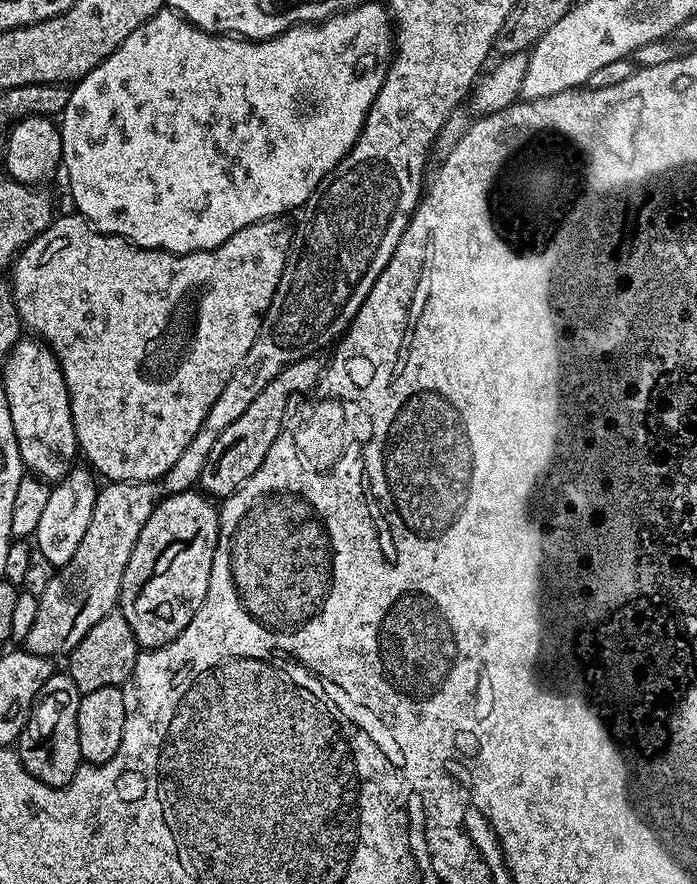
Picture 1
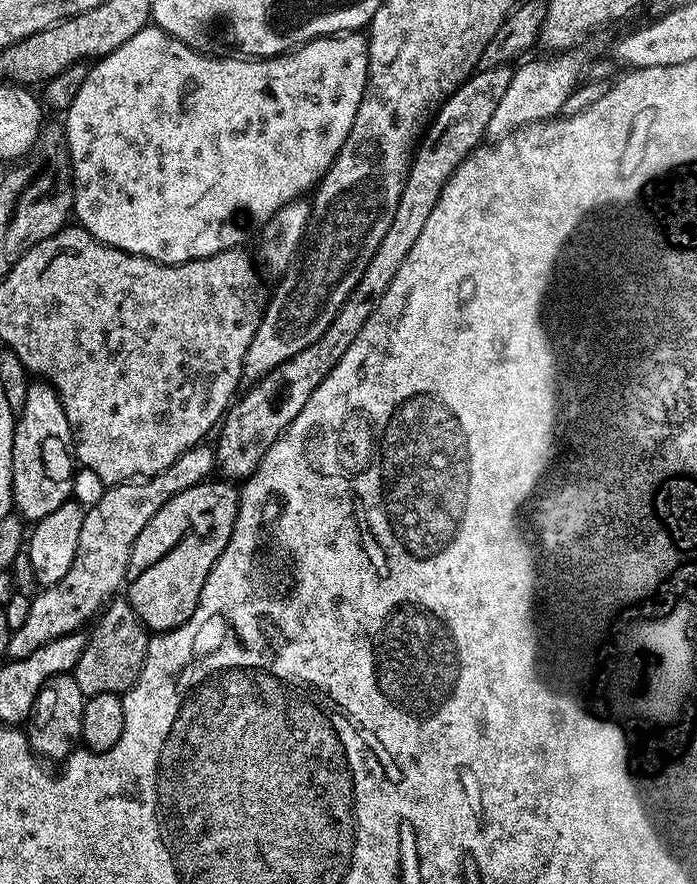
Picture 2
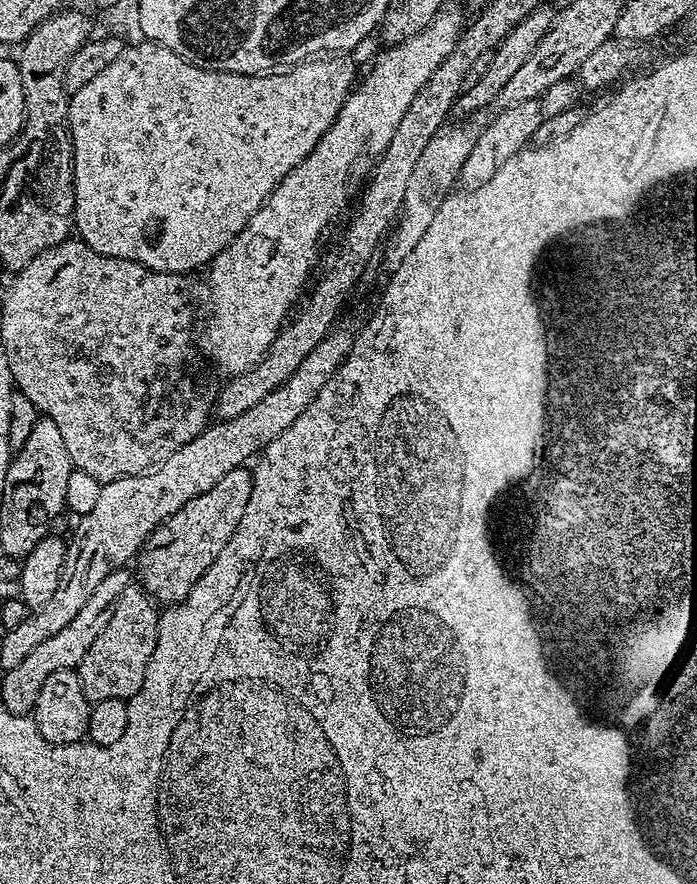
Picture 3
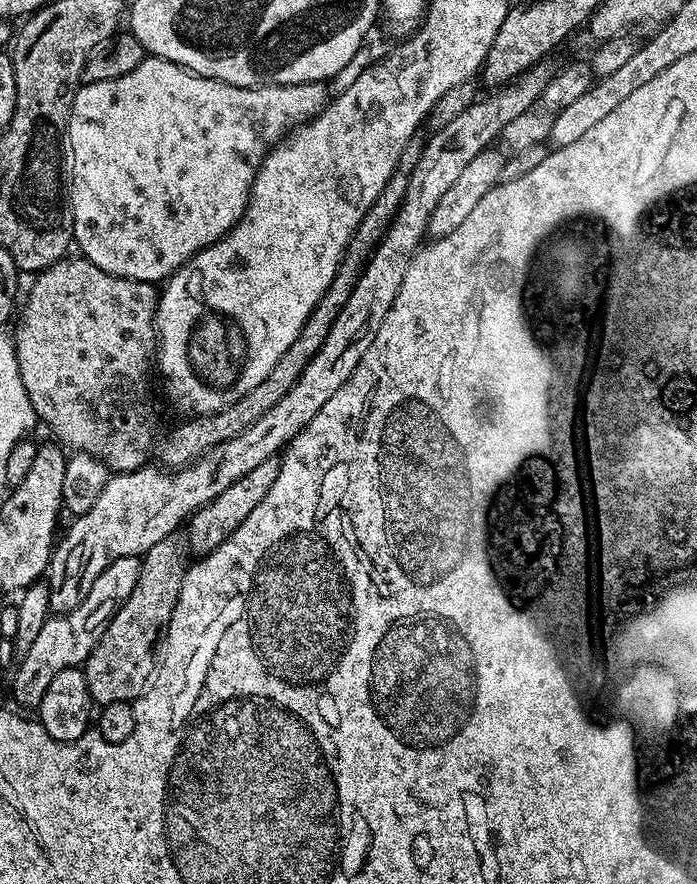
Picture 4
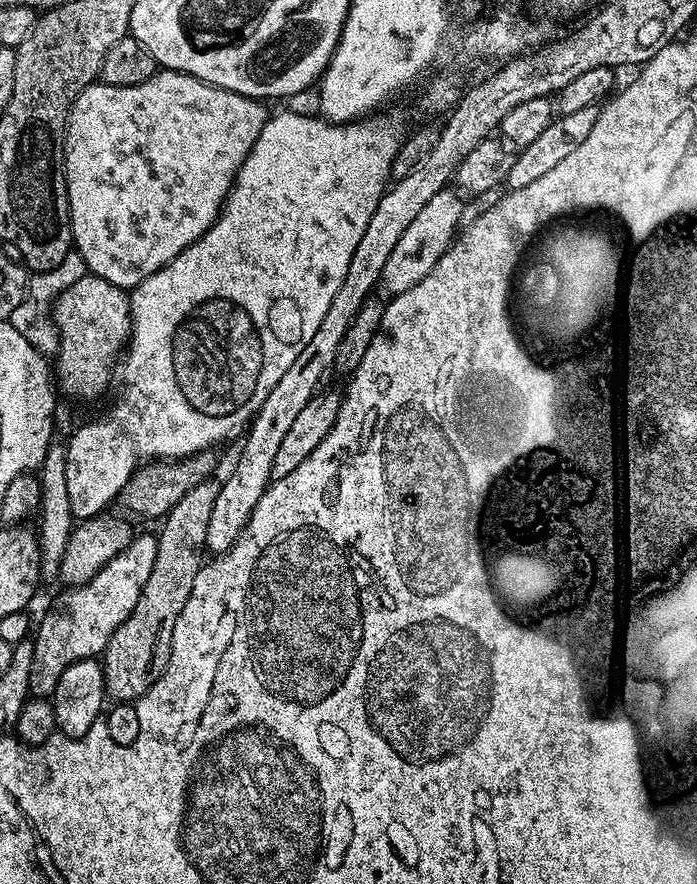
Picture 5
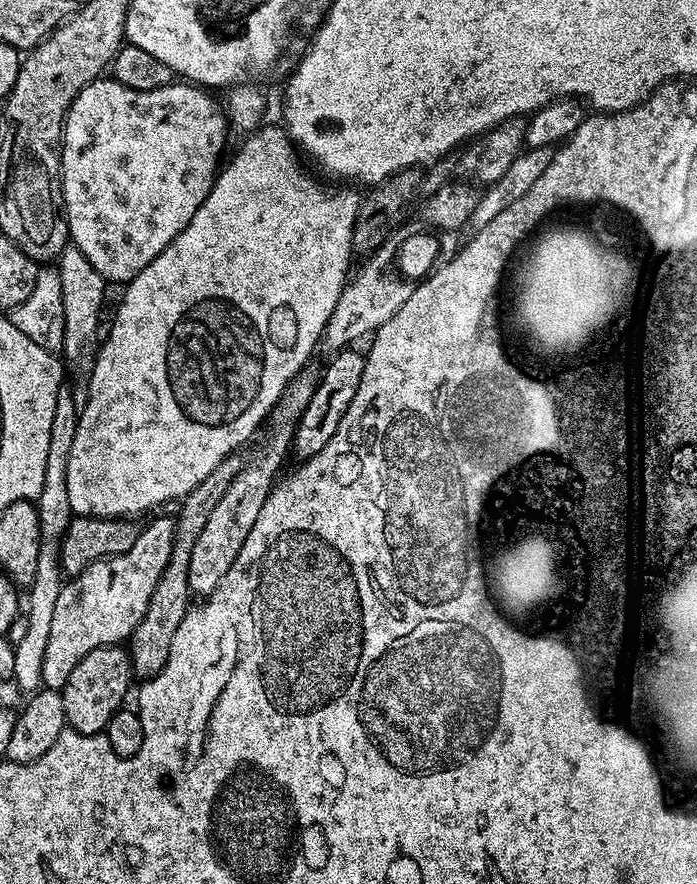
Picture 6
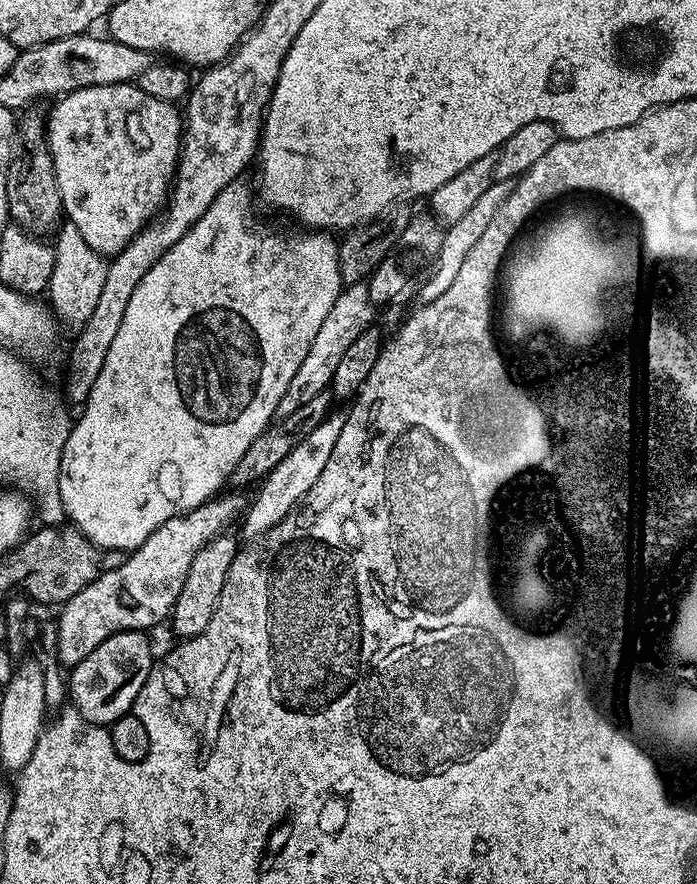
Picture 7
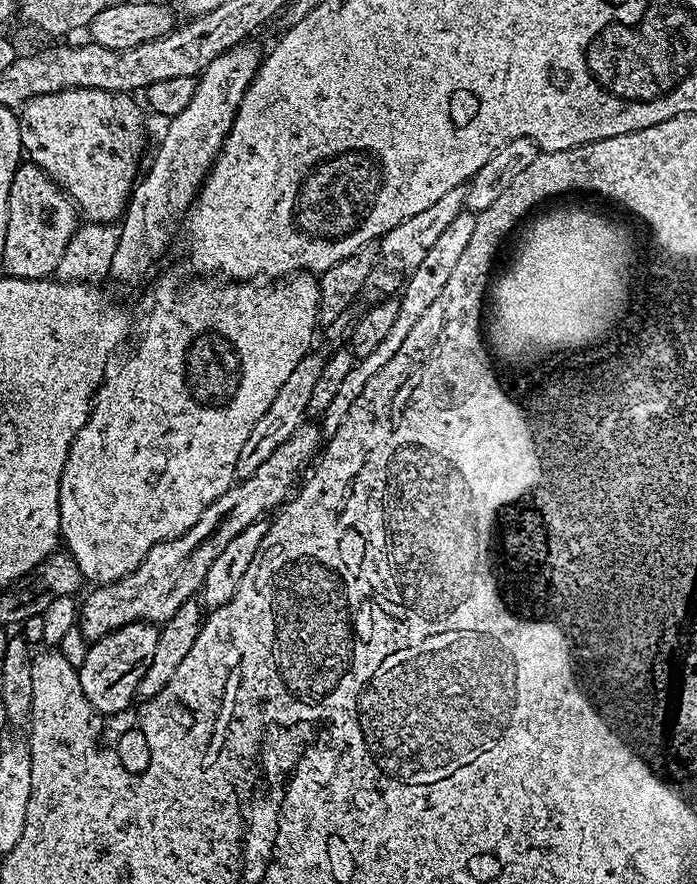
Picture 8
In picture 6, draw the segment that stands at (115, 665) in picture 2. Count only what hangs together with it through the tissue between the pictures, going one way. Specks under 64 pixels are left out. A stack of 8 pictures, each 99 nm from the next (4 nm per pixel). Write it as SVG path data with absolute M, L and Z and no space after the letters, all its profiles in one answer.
M240 454L227 456L222 462L218 462L218 466L214 466L214 470L210 470L210 474L206 474L206 478L188 496L179 501L180 513L175 513L174 516L176 533L170 550L170 562L162 578L158 580L158 586L150 598L150 606L142 622L138 622L126 644L128 659L132 661L132 670L137 677L151 678L159 674L162 666L166 666L166 658L170 658L170 642L174 642L174 630L178 630L182 618L186 618L186 614L190 611L188 600L191 599L192 591L188 575L194 542L198 542L198 534L202 534L206 521L210 519L210 510L218 506L218 501L222 499L222 494L226 494L230 482L234 482L234 478L238 478L238 474L243 472L245 463L245 457L240 457Z

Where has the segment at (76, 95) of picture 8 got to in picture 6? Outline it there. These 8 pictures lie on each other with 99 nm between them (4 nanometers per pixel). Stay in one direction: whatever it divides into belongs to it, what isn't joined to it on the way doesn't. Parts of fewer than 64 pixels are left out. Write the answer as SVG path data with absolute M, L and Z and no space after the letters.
M101 78L90 82L74 98L74 102L68 111L68 117L64 119L64 134L60 146L60 185L64 191L64 214L68 217L68 235L71 243L86 256L88 262L102 279L107 282L121 280L127 282L133 280L186 226L190 226L190 218L198 214L198 206L206 202L210 194L212 184L216 181L216 174L221 167L220 155L224 152L224 143L228 140L230 125L225 109L215 100L211 91L197 86L191 82L173 82L166 86L160 86L158 90L130 90L130 86L122 86L111 78Z

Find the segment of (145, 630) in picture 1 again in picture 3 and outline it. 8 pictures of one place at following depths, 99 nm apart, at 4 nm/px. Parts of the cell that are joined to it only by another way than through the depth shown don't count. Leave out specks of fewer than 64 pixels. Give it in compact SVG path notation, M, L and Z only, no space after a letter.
M251 467L235 468L217 482L214 490L206 490L206 494L198 494L198 498L190 498L178 514L166 518L150 534L150 538L140 549L138 580L145 592L160 606L171 606L184 603L198 587L202 574L214 566L214 560L232 540L232 536L240 531L242 518L248 514L250 494L254 490L254 472Z

